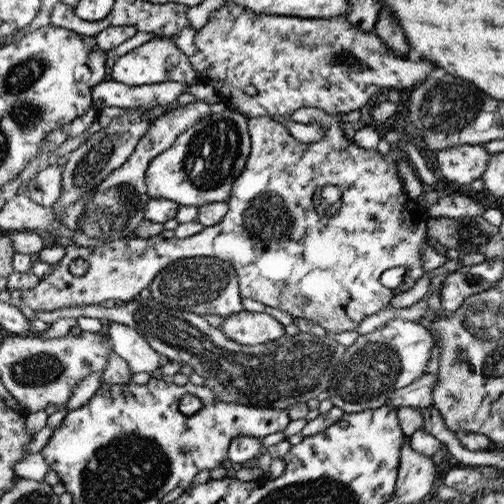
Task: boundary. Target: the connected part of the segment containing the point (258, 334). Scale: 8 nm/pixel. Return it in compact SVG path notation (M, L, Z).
M241 311L226 316L219 330L233 342L240 345L256 345L277 340L285 335L284 326L270 314Z

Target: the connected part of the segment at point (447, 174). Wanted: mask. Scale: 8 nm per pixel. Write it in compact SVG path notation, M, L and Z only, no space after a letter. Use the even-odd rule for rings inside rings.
M459 145L437 150L434 158L444 179L469 184L487 168L489 155L481 145Z

